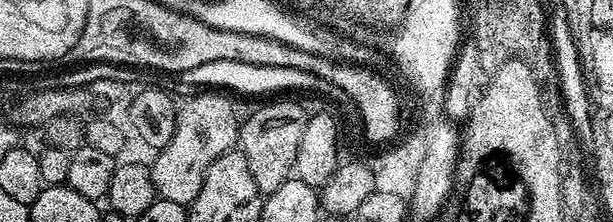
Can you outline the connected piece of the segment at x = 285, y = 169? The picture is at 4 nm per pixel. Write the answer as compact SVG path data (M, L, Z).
M273 101L270 105L261 105L249 118L240 122L237 131L239 151L247 159L247 167L251 167L251 179L255 179L255 187L259 187L262 195L279 191L283 183L294 176L299 151L299 139L303 139L303 127L307 127L310 114L297 101Z

